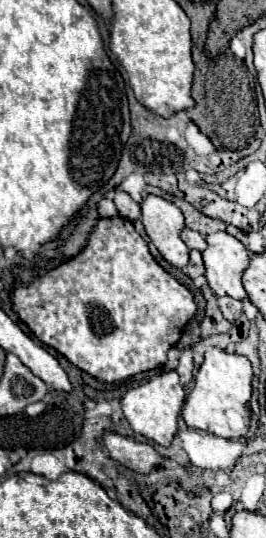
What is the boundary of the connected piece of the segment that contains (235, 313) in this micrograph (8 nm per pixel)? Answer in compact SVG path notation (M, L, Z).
M222 296L218 298L218 306L220 306L220 312L224 314L224 318L228 322L236 322L238 316L242 314L242 302L240 300L234 300L230 296Z

